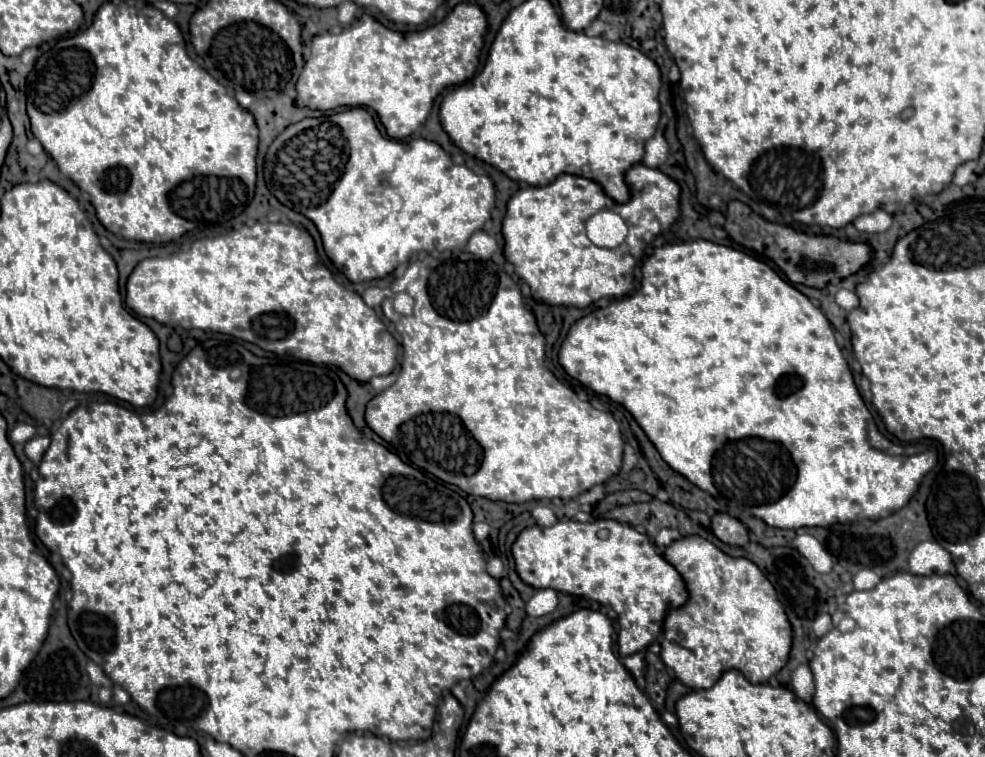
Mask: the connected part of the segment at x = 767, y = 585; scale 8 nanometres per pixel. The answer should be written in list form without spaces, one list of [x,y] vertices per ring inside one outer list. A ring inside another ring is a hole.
[[[701,536],[677,540],[663,554],[683,576],[689,590],[687,604],[669,610],[661,644],[661,658],[665,666],[669,666],[685,686],[709,688],[717,678],[721,678],[721,674],[725,674],[725,670],[741,670],[749,682],[760,684],[767,682],[787,664],[791,650],[791,624],[777,600],[775,588],[751,560],[731,558]]]

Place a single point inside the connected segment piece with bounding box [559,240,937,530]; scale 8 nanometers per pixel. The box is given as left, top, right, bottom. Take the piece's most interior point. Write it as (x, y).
(737, 379)

